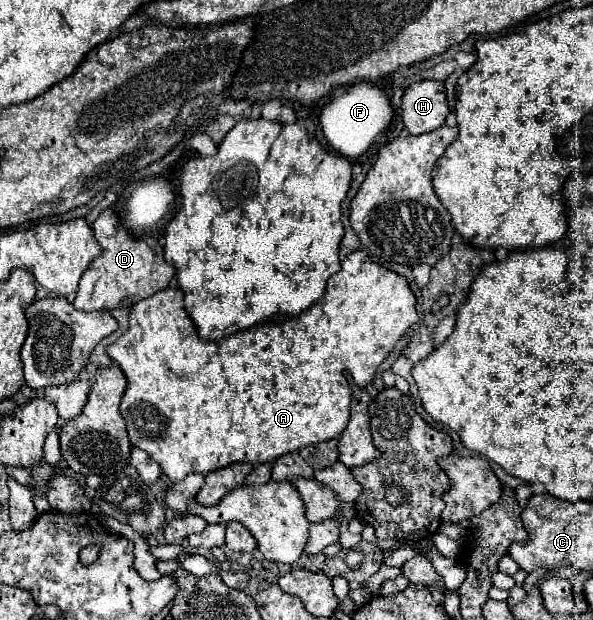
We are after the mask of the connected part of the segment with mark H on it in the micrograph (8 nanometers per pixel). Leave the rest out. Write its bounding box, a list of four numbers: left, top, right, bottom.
[402,80,448,136]

